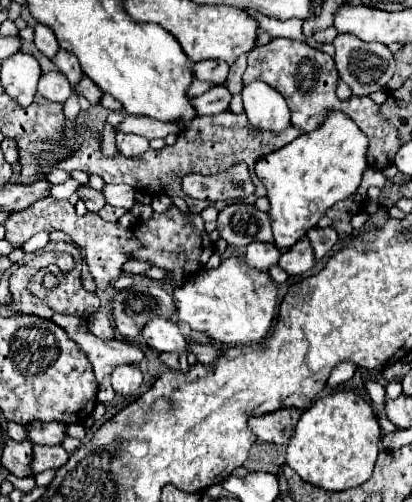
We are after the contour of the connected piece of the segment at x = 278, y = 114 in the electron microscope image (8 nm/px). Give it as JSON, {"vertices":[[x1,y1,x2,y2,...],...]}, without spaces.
{"vertices":[[250,82,242,90,244,112,254,128,280,132,290,126,290,110,278,90,264,82]]}

